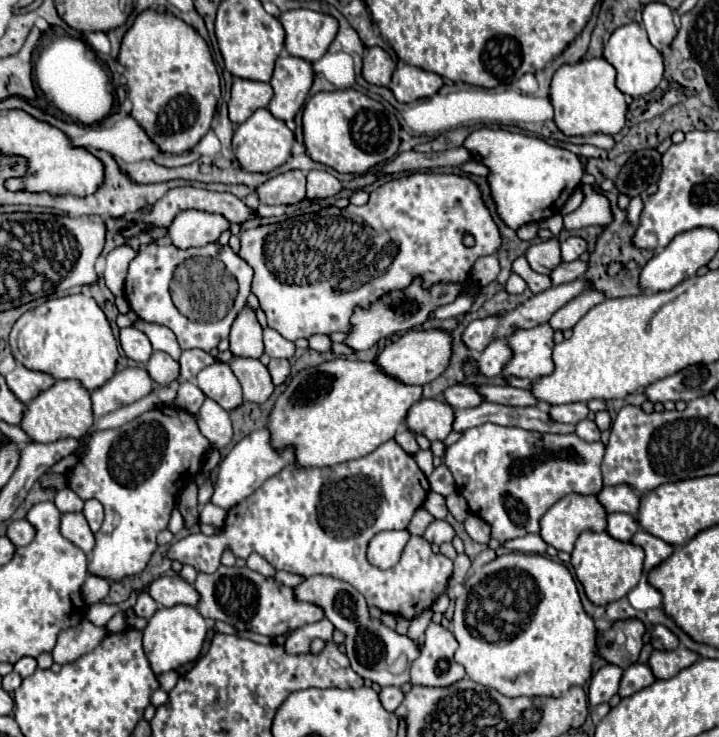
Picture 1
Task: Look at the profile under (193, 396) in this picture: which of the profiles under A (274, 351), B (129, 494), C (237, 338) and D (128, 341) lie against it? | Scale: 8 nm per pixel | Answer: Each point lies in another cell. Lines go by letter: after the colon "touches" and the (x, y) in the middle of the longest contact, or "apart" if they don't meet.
A: apart
B: touches (183, 409)
C: apart
D: apart

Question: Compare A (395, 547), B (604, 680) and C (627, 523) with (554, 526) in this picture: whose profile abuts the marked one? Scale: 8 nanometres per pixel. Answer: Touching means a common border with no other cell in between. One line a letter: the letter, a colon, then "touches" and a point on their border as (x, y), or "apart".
A: apart
B: apart
C: touches (607, 521)

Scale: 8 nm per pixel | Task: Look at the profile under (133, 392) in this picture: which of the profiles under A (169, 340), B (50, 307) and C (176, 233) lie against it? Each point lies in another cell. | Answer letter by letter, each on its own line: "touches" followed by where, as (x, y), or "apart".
A: apart
B: touches (105, 382)
C: apart

